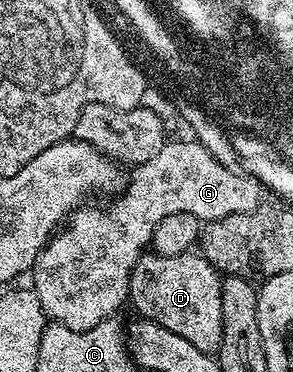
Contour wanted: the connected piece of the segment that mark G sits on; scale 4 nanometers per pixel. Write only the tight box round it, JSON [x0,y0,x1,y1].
[31,139,261,331]

